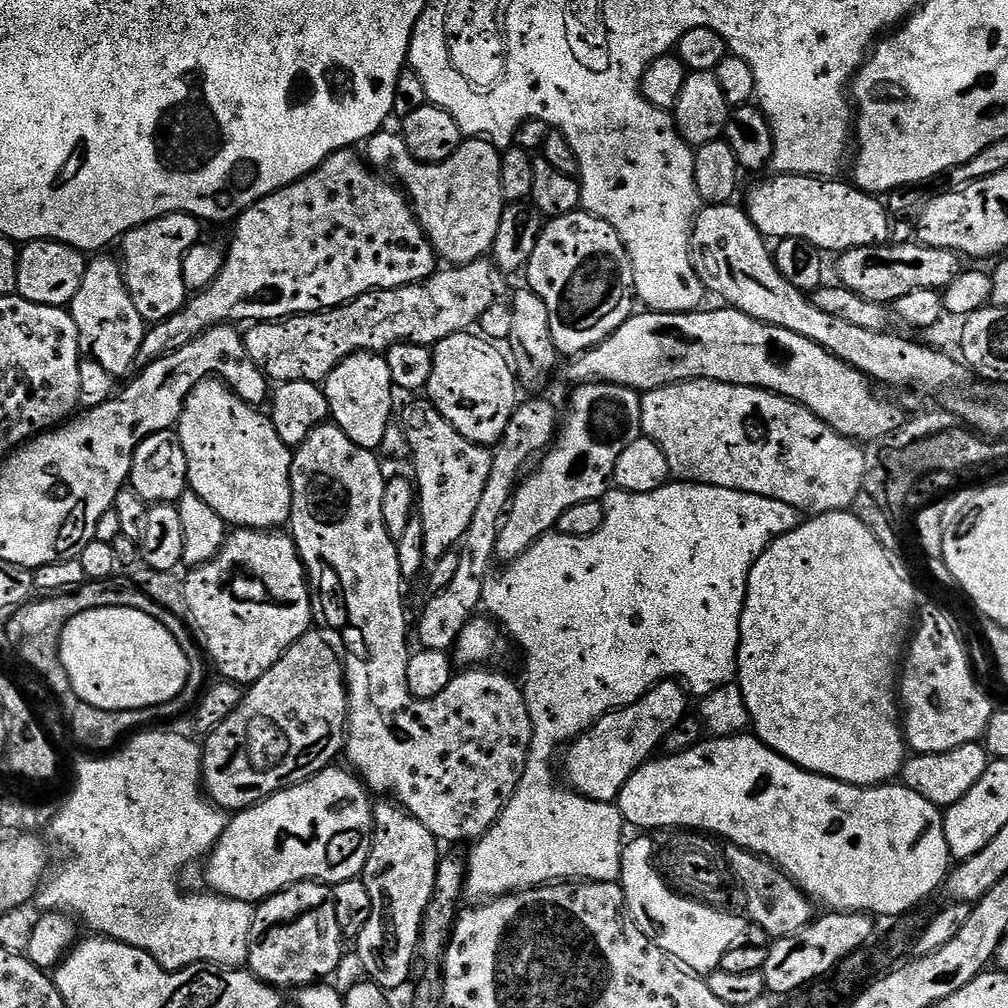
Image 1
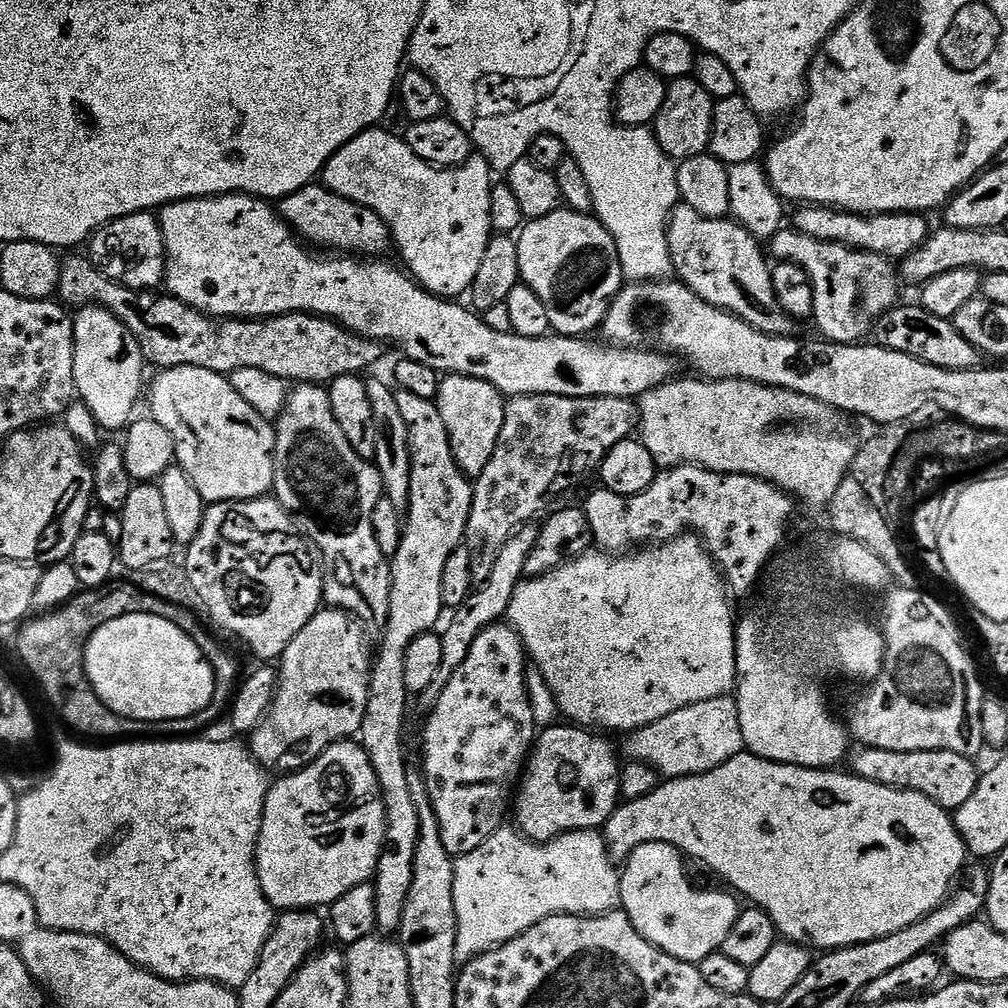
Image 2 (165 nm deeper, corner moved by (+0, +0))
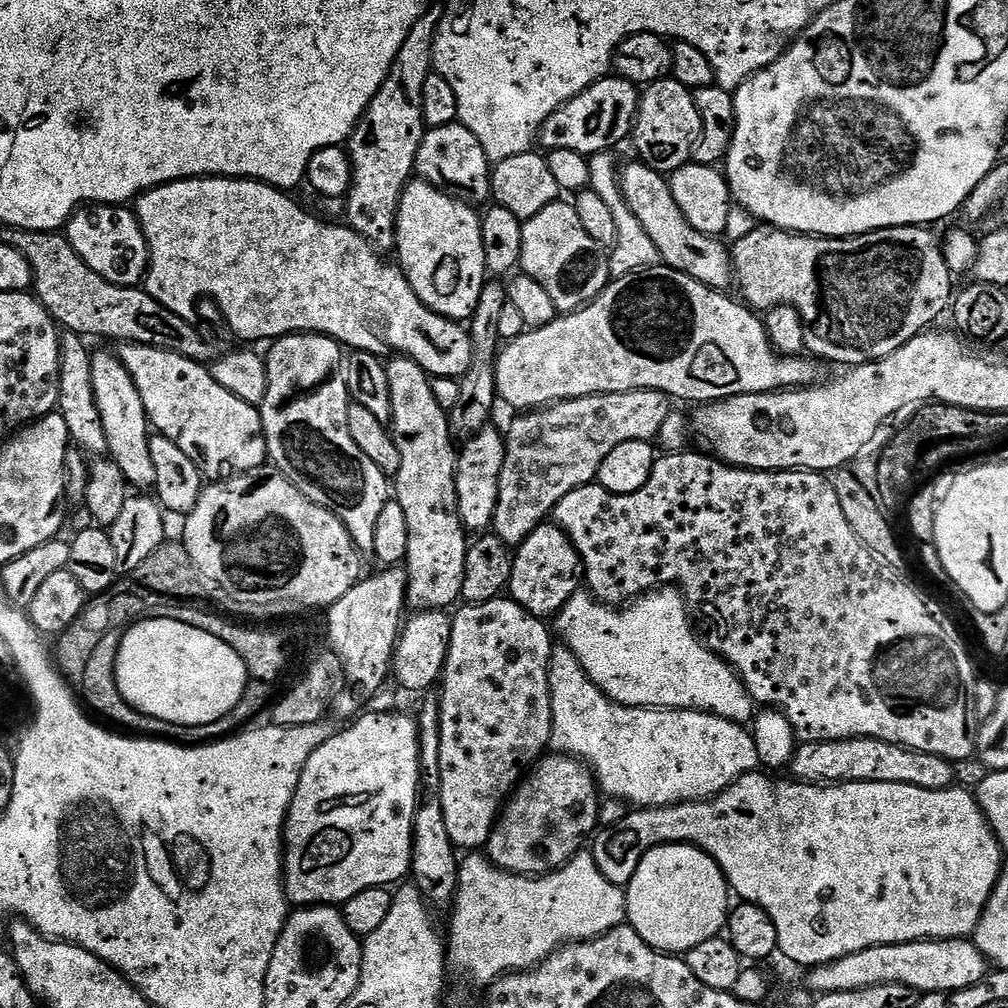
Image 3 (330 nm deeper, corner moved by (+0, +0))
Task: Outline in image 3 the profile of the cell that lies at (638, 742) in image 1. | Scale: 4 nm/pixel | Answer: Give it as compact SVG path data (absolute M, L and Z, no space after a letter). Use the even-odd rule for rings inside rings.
M545 755L516 785L496 817L486 845L488 859L497 868L518 876L543 876L556 871L597 831L601 799L596 777L587 763L574 756Z

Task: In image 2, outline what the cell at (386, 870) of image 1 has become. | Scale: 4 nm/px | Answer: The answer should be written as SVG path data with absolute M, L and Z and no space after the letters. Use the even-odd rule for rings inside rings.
M396 392L398 411L406 422L406 430L410 434L410 502L404 524L404 537L398 546L398 554L391 557L392 585L390 586L390 610L388 620L382 629L384 637L380 640L380 649L375 649L374 659L370 664L368 677L368 701L366 714L362 718L362 726L358 733L358 743L366 750L366 758L370 758L370 766L374 766L374 774L378 778L380 793L384 799L384 848L380 851L374 883L376 886L376 901L378 902L378 918L376 932L380 934L396 934L400 931L402 910L406 910L406 898L410 894L410 882L414 882L414 850L418 850L418 806L414 806L414 797L410 794L410 778L408 770L408 752L404 749L404 727L408 724L408 699L410 693L406 686L406 650L410 650L410 642L414 638L425 636L433 631L440 620L440 615L446 612L442 602L442 574L446 574L446 558L454 554L456 548L465 543L464 531L472 509L473 481L465 476L464 471L452 453L450 438L446 430L446 422L442 422L442 414L436 409L435 403L426 398L418 398L409 392Z

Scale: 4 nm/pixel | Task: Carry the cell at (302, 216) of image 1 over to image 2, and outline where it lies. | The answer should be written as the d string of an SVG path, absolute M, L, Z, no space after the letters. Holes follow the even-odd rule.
M320 182L310 183L302 190L283 197L279 201L278 211L284 223L301 241L320 250L380 258L387 248L393 247L392 231L388 229L386 222L382 222L382 218L378 218L378 214L374 214L374 210L334 194Z

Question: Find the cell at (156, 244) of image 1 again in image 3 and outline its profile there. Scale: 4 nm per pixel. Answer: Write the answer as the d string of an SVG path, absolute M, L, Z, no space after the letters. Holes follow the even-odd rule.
M94 203L81 206L69 218L66 235L78 258L82 258L82 262L86 262L94 274L106 278L106 282L135 288L145 279L148 271L148 243L131 207Z

